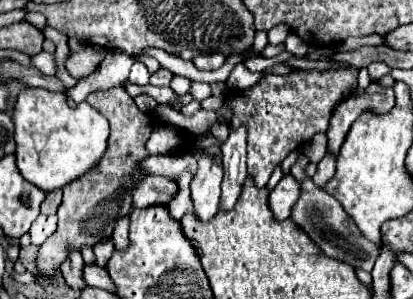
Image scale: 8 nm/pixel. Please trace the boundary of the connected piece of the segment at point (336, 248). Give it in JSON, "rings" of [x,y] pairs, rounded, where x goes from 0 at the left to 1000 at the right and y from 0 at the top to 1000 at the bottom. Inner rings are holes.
{"rings":[[[731,515],[717,538],[717,548],[702,562],[702,582],[712,582],[726,615],[731,615],[731,649],[726,669],[717,676],[717,696],[707,696],[707,736],[746,783],[755,789],[755,803],[765,803],[765,816],[775,816],[780,843],[794,856],[814,856],[818,870],[833,870],[838,883],[857,890],[857,896],[877,896],[886,910],[901,910],[901,890],[910,876],[910,856],[920,843],[920,823],[901,816],[896,803],[886,803],[872,769],[862,763],[857,736],[833,709],[833,696],[823,689],[823,676],[814,662],[804,662],[794,642],[765,629],[755,615],[755,602],[736,582],[736,555],[748,548],[748,528]]]}

